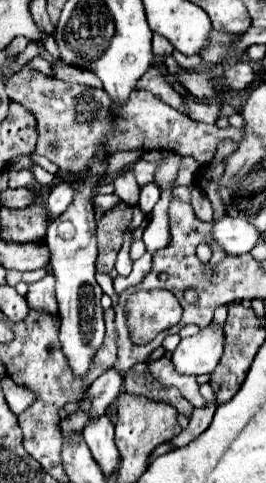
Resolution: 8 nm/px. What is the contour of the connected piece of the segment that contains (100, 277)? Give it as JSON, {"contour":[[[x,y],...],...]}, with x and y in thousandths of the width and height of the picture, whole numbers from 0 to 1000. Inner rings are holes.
{"contour":[[[361,561],[361,582],[383,596],[387,607],[402,609],[421,619],[421,636],[432,638],[444,629],[447,611],[440,611],[425,596],[425,580],[402,567],[383,567]]]}

